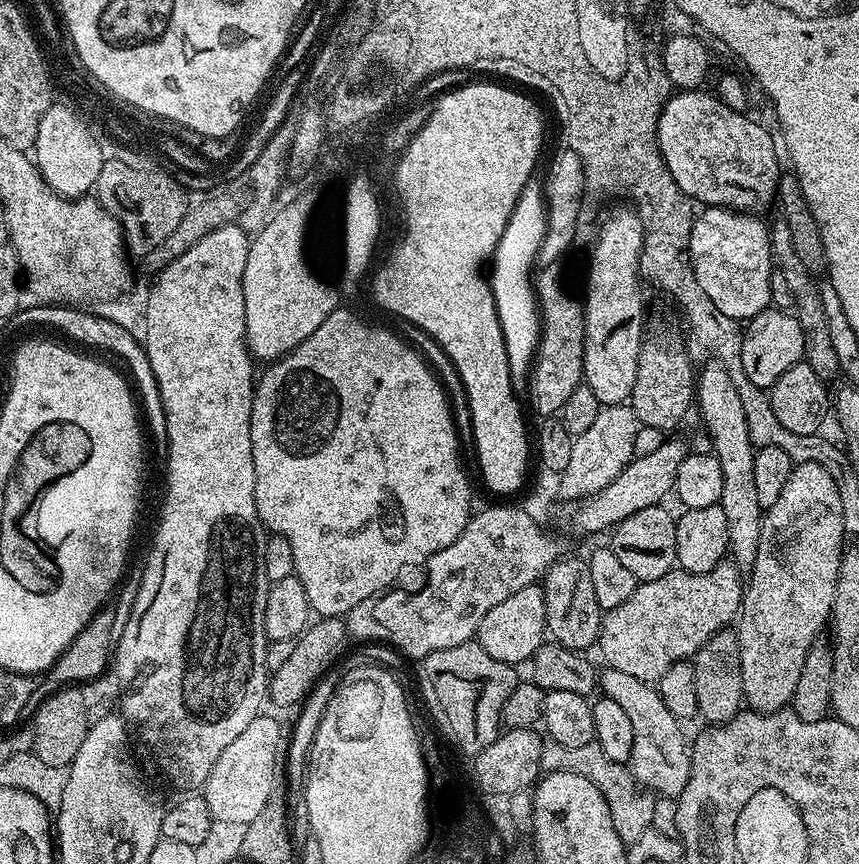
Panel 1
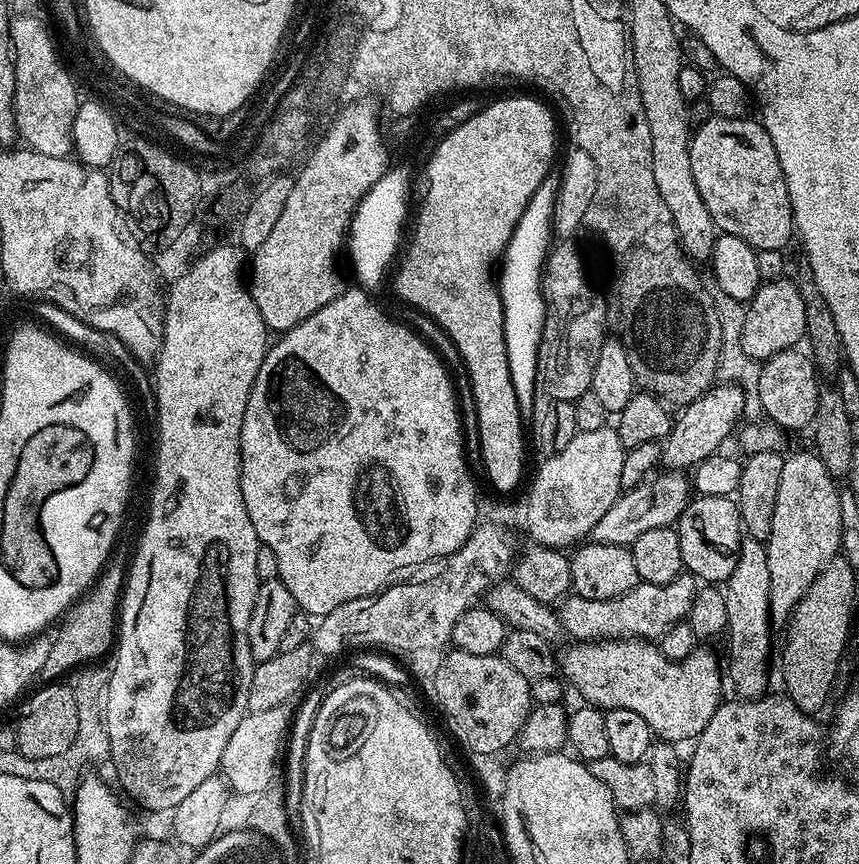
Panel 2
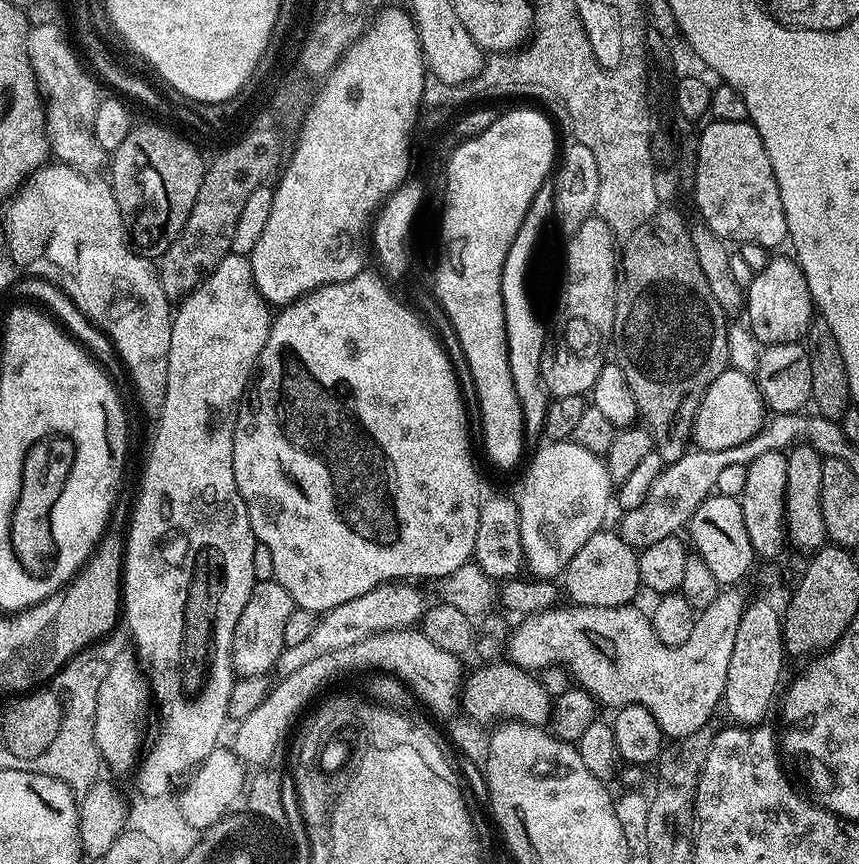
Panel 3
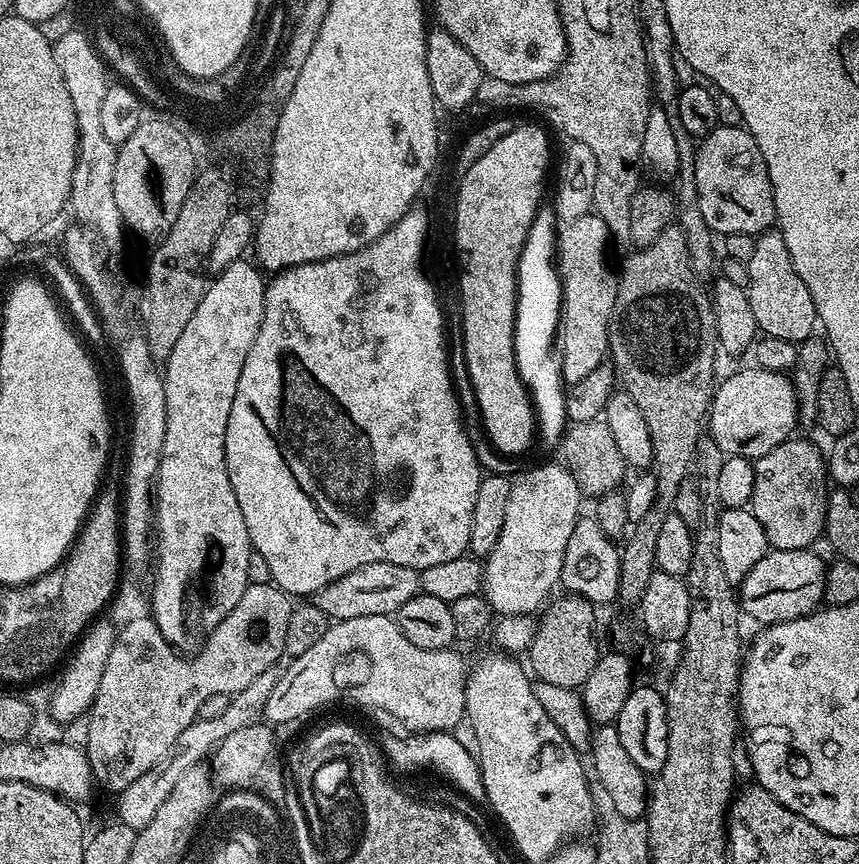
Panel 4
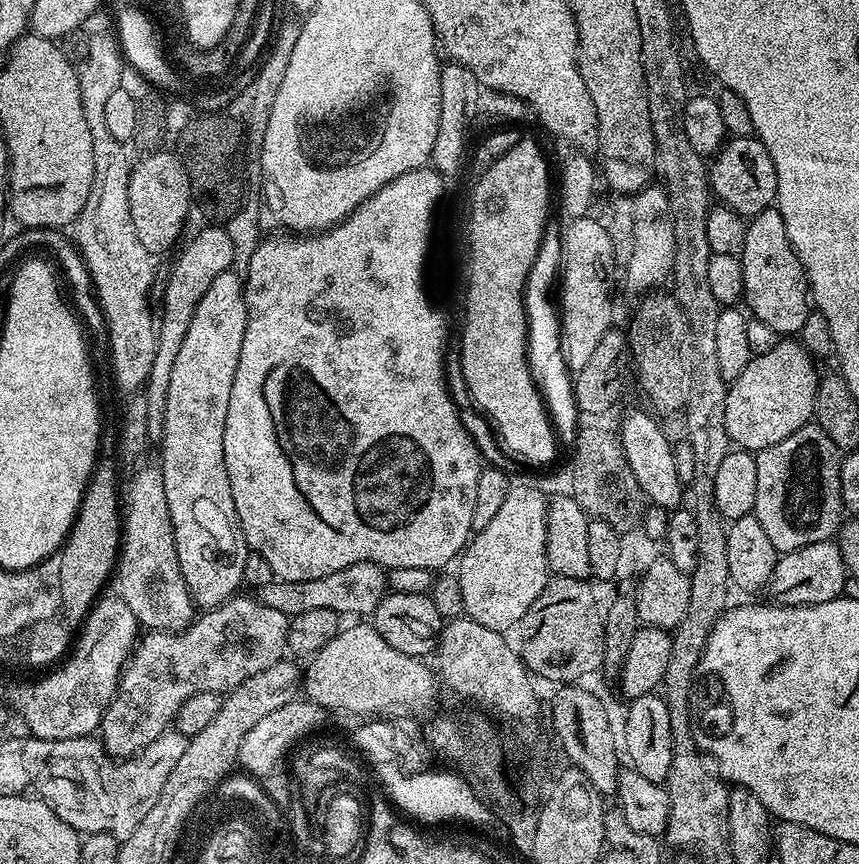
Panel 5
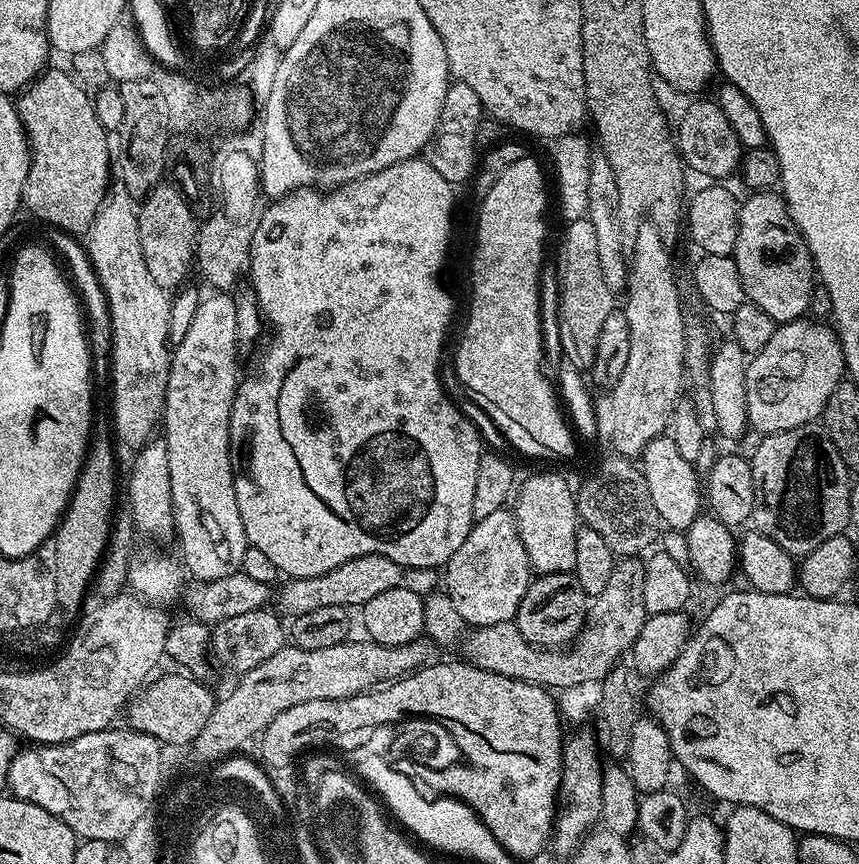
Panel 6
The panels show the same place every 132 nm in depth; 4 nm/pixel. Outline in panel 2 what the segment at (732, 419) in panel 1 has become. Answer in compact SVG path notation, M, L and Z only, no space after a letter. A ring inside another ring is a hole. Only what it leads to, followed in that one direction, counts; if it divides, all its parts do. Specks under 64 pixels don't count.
M746 536L741 540L738 563L730 578L724 582L722 591L726 598L727 629L726 641L728 640L728 664L726 674L734 682L735 692L741 699L756 699L766 691L768 682L768 664L772 652L772 623L769 614L770 600L770 568L768 549L765 543Z

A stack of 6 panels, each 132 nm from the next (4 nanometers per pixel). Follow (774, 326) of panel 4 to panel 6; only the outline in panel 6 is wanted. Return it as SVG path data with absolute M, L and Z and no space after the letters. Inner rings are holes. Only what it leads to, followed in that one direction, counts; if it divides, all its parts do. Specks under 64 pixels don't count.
M756 190L749 196L752 197L740 205L734 253L745 297L754 306L766 310L772 320L799 320L811 309L812 289L818 283L810 250L779 191Z

